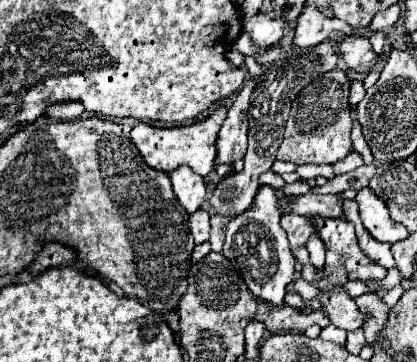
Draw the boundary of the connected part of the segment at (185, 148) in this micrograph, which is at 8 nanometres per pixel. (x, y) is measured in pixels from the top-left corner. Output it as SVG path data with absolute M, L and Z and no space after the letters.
M222 103L216 111L212 111L206 119L194 123L194 125L184 125L184 127L170 127L170 129L158 129L148 123L136 123L134 129L130 131L130 139L138 147L142 159L160 171L170 173L178 165L190 165L194 173L206 177L214 169L214 159L216 159L216 137L220 131L220 125L224 123L224 117L228 113L228 107Z

